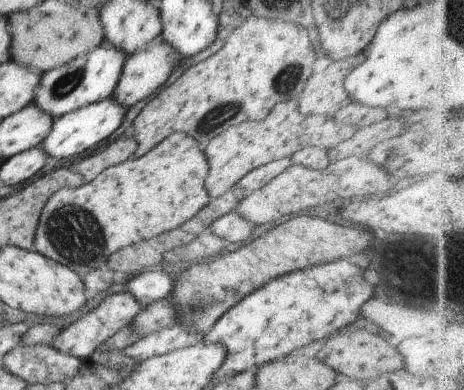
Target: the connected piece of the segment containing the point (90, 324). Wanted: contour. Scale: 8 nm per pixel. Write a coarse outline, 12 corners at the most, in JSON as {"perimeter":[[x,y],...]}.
{"perimeter":[[127,291],[62,329],[50,345],[85,361],[143,307]]}

